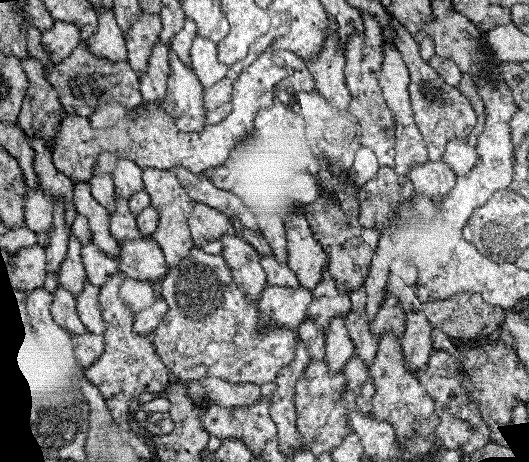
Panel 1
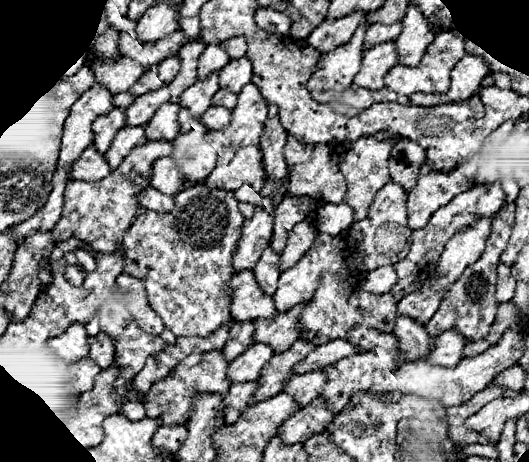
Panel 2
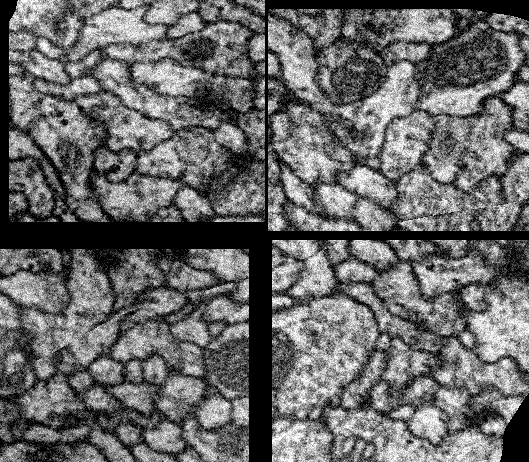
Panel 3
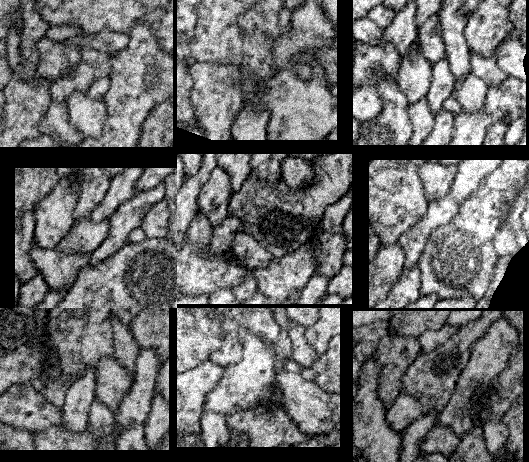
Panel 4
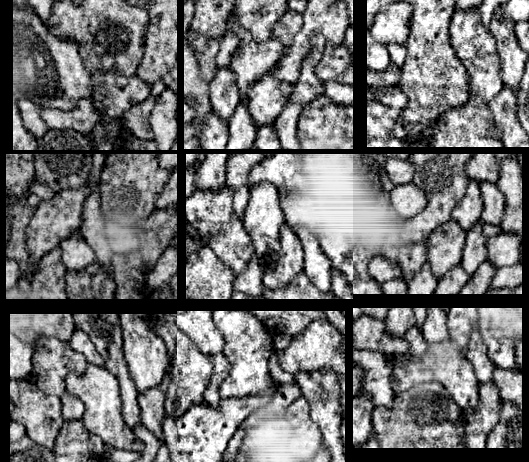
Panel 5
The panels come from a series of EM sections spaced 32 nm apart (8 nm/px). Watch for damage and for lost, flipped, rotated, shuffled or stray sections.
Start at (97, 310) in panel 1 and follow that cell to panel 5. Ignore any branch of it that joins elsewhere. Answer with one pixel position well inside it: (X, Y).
(468, 211)

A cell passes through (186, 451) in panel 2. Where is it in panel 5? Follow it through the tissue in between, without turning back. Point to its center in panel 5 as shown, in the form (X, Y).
(254, 59)

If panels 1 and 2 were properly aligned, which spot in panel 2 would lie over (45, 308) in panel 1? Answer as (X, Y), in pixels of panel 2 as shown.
(95, 112)

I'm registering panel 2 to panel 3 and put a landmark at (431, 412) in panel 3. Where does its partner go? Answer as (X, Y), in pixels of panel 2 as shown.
(83, 350)

